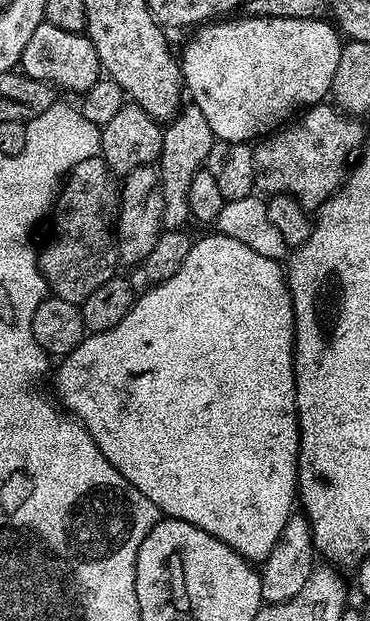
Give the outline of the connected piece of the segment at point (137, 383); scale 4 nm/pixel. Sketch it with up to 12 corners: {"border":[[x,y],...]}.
{"border":[[220,234],[56,365],[170,520],[263,562],[298,499],[293,299]]}

